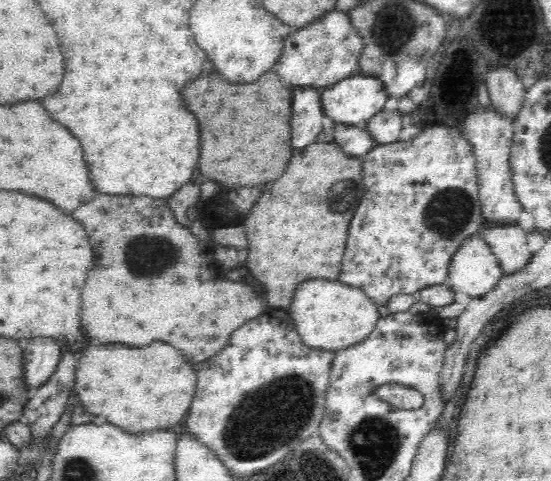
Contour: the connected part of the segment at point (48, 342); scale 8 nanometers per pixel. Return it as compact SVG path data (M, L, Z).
M32 336L22 344L26 378L34 392L55 373L61 360L62 344L51 336Z

